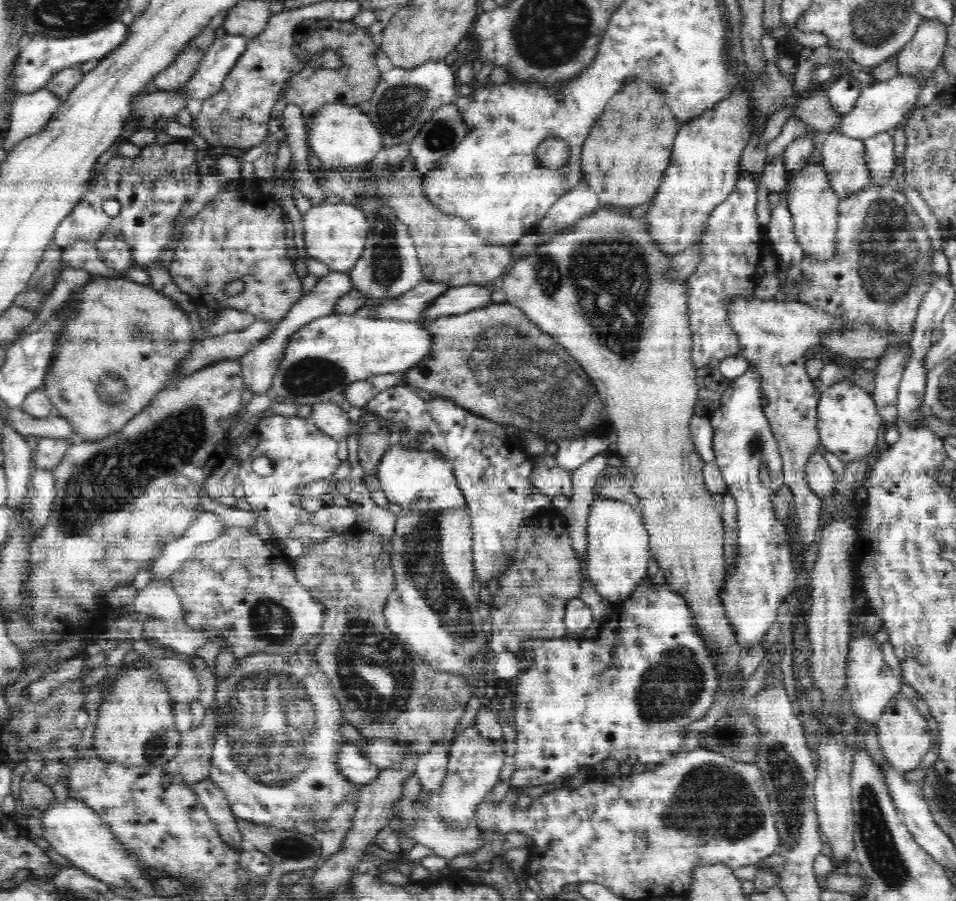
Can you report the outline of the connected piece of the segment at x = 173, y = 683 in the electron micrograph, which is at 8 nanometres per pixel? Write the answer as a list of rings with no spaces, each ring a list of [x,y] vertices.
[[[159,658],[156,665],[162,670],[162,677],[168,683],[168,693],[172,695],[174,704],[189,703],[198,700],[200,682],[193,667],[178,658]]]

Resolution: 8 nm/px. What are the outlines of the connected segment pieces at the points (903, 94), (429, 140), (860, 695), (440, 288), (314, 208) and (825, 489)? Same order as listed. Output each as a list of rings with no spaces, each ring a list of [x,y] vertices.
[[[897,74],[886,82],[862,84],[862,90],[854,108],[842,115],[838,128],[825,134],[836,133],[848,138],[864,140],[870,136],[889,132],[898,124],[904,123],[911,110],[915,108],[918,94],[922,88],[924,88],[923,80],[919,80],[911,74]]]
[[[444,104],[424,124],[410,144],[409,158],[418,173],[426,174],[442,157],[450,154],[469,134],[462,114],[456,104]]]
[[[856,636],[850,642],[846,664],[847,680],[849,686],[850,702],[854,710],[854,716],[860,719],[862,725],[869,725],[879,721],[889,704],[900,694],[901,671],[890,670],[886,666],[882,655],[882,648],[872,642],[868,636]]]
[[[422,280],[408,293],[401,294],[394,300],[384,300],[374,310],[374,318],[376,320],[419,321],[422,312],[431,305],[431,302],[449,288],[450,286],[443,282]]]
[[[347,202],[304,205],[302,226],[307,254],[312,259],[328,265],[330,271],[348,273],[361,260],[369,234],[369,223],[367,215],[360,207]]]
[[[814,452],[806,464],[807,482],[812,493],[824,503],[836,492],[837,478],[822,454]]]

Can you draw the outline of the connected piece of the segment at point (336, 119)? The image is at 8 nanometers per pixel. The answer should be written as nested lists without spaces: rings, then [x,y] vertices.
[[[330,103],[317,110],[306,124],[310,150],[320,160],[323,170],[364,170],[380,150],[386,148],[384,133],[374,127],[369,116],[357,106]]]

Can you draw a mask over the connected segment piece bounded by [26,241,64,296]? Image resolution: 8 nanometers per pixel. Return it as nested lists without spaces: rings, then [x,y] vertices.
[[[52,241],[46,250],[43,250],[42,261],[27,282],[27,290],[46,290],[45,296],[50,296],[63,267],[64,247],[56,245]]]

